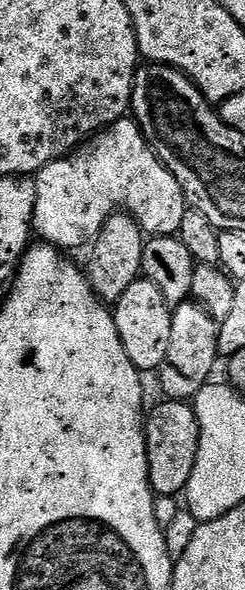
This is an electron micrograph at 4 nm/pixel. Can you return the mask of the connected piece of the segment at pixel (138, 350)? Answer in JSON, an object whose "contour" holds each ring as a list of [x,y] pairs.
{"contour":[[[140,279],[125,291],[125,295],[121,295],[119,301],[114,302],[113,312],[117,335],[121,335],[121,344],[125,347],[133,367],[137,367],[144,375],[154,374],[165,363],[165,355],[169,355],[169,334],[173,331],[173,309],[167,304],[165,295],[161,295],[157,283]]]}

